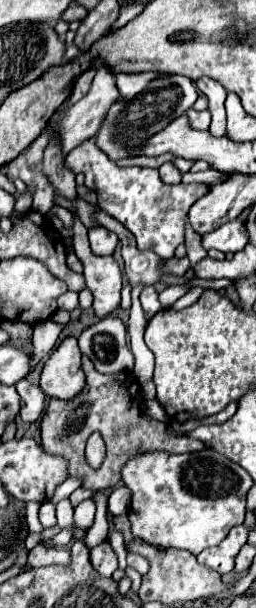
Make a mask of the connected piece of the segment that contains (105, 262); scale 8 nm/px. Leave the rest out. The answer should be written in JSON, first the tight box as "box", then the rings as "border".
{"box":[74,218,122,318],"border":[[[74,218],[74,252],[84,264],[86,286],[94,294],[94,312],[98,318],[108,316],[112,310],[120,306],[120,288],[122,288],[122,272],[112,256],[98,258],[92,254],[88,244],[88,230]]]}

